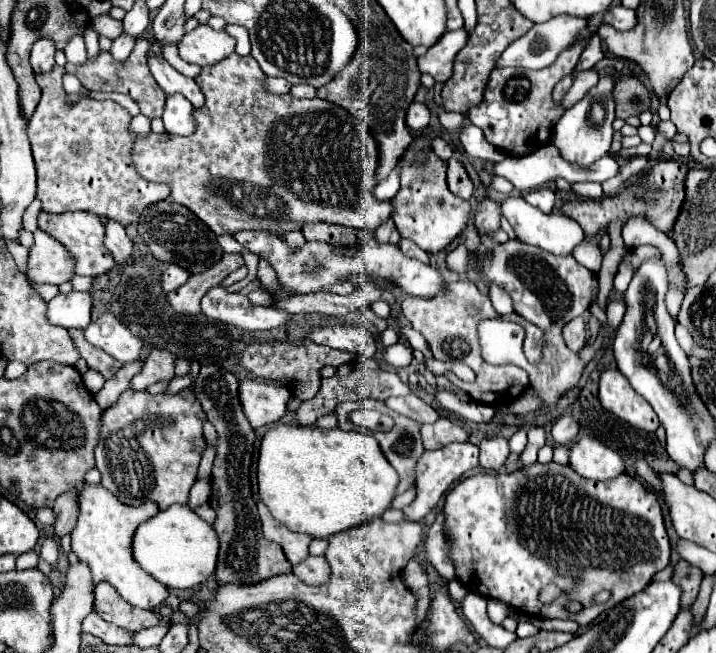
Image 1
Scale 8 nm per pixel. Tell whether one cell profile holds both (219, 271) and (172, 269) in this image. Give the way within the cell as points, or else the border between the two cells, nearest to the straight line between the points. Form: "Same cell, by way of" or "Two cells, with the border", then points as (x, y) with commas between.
Two cells, with the border (166, 293), (173, 292), (173, 290), (177, 290), (177, 288), (184, 286), (187, 283), (187, 280), (190, 278), (190, 275)

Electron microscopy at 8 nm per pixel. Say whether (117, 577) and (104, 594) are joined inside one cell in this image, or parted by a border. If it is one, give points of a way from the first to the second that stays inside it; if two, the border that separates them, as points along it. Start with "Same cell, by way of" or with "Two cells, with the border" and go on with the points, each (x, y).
Two cells, with the border (93, 588), (99, 582), (109, 582), (129, 604), (142, 609), (157, 611)

